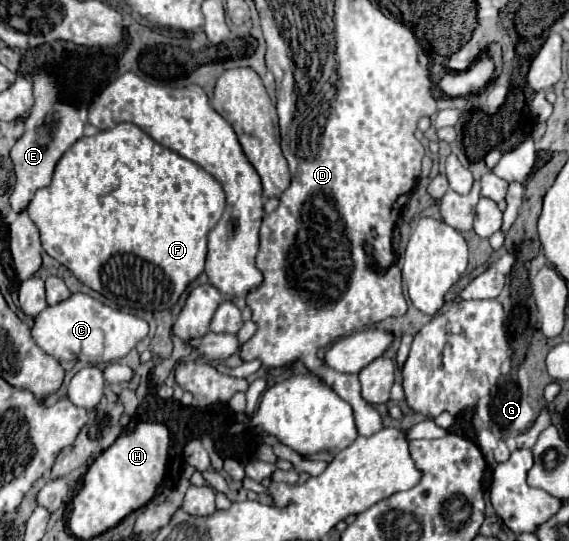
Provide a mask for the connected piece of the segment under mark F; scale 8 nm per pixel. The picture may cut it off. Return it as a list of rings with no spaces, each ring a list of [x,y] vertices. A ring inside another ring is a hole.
[[[119,123],[117,127],[109,129],[109,131],[99,131],[93,137],[83,137],[79,139],[57,163],[55,173],[53,173],[53,181],[49,187],[39,189],[35,193],[35,197],[31,199],[31,205],[27,207],[31,221],[37,225],[39,235],[41,235],[41,245],[45,249],[45,253],[49,257],[53,257],[55,261],[59,261],[61,265],[65,265],[69,271],[75,273],[75,277],[85,283],[87,287],[91,287],[93,291],[105,295],[109,301],[121,305],[121,307],[131,307],[131,309],[149,309],[149,299],[151,299],[151,311],[155,309],[171,309],[177,299],[181,297],[181,293],[187,289],[187,285],[191,281],[197,279],[197,275],[203,271],[205,265],[205,253],[207,253],[207,233],[213,229],[213,225],[219,221],[221,213],[225,209],[225,193],[221,189],[221,185],[197,163],[181,157],[179,153],[159,145],[157,141],[153,141],[145,131],[141,131],[137,125],[133,123]]]

